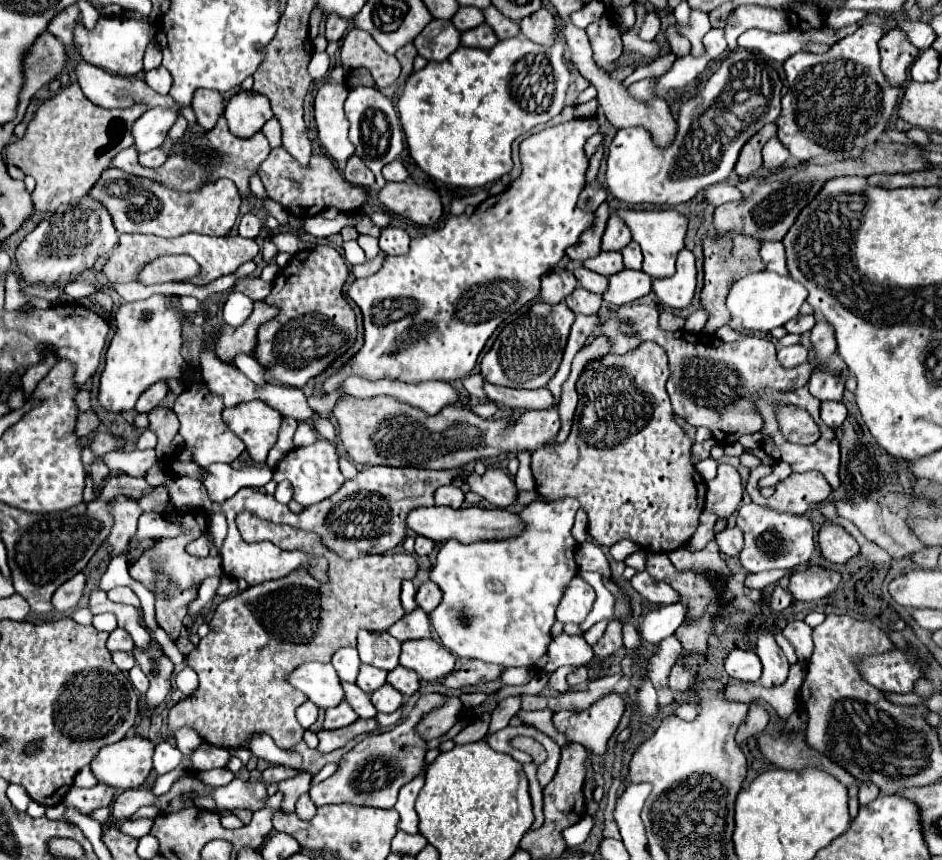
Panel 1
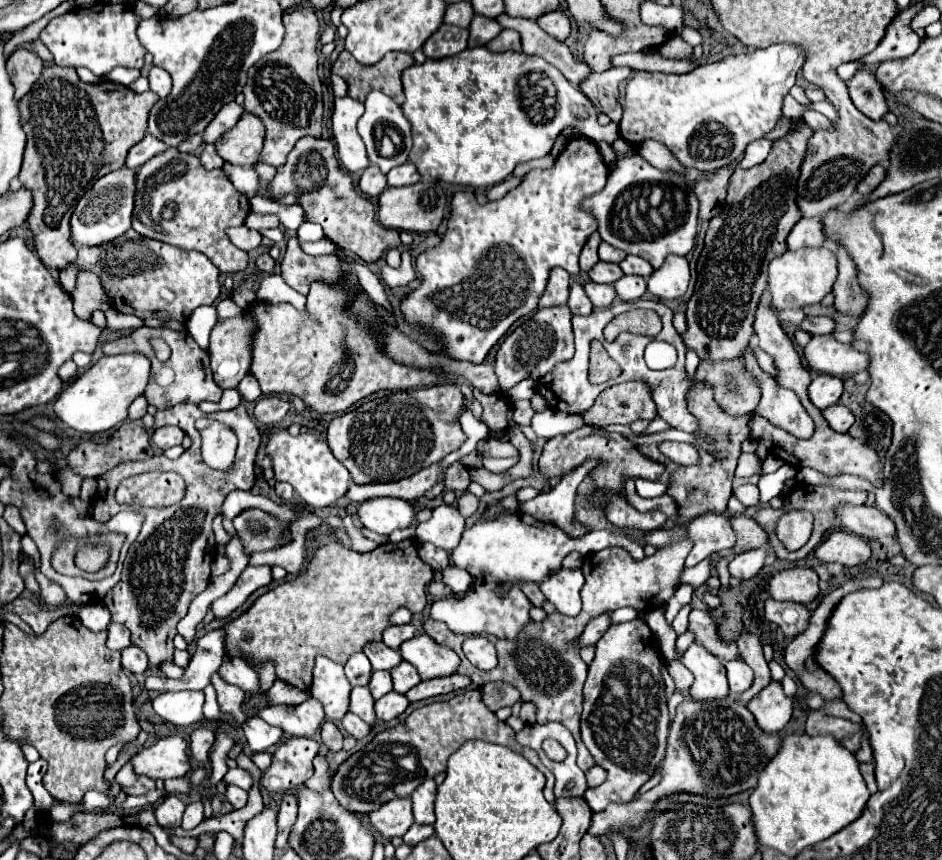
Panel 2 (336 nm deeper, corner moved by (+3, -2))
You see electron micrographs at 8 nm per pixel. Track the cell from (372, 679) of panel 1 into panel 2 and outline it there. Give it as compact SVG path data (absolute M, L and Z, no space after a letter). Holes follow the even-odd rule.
M376 670L372 674L372 680L368 684L368 688L372 690L372 696L378 700L382 698L384 694L388 694L392 690L392 676L390 672L384 672L384 670Z

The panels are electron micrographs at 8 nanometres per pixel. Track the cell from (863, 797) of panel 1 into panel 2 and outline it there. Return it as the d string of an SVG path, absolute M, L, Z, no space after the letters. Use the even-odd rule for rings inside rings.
M872 762L860 764L860 772L862 772L862 776L864 776L866 784L868 784L868 790L870 790L872 794L878 792L878 786L876 786L876 780L874 780L874 764L872 764Z

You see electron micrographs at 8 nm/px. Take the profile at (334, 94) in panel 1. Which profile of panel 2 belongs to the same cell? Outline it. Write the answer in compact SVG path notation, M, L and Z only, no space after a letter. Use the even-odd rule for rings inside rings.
M336 98L332 112L332 132L338 156L348 172L358 172L370 166L366 146L356 130L358 118L364 114L364 104L352 98Z

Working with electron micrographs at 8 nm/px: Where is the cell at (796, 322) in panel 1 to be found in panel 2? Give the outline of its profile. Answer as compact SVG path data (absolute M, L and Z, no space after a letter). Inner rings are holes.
M806 316L802 322L802 330L814 334L832 334L836 330L836 322L826 316Z

